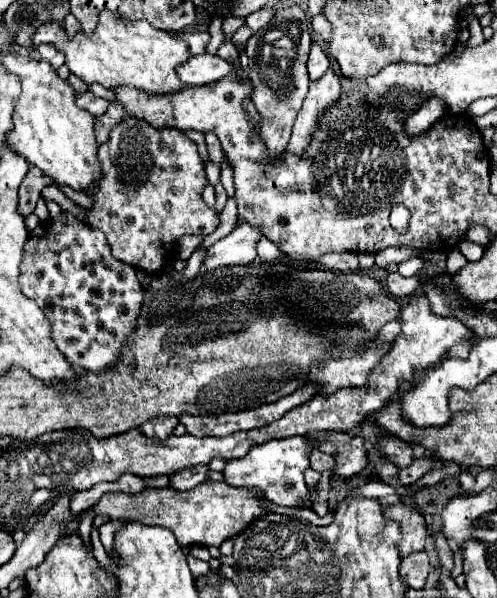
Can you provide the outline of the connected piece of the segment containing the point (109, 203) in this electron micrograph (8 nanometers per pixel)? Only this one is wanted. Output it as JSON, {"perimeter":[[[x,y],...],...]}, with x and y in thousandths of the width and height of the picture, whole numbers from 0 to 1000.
{"perimeter":[[[249,197],[225,221],[217,237],[197,251],[205,298],[177,314],[185,348],[173,351],[169,375],[209,388],[229,431],[310,462],[322,458],[342,431],[350,408],[374,391],[419,395],[439,378],[439,358],[406,334],[410,311],[419,308],[410,274],[398,261],[394,241],[358,217],[306,217],[274,197]]]}

